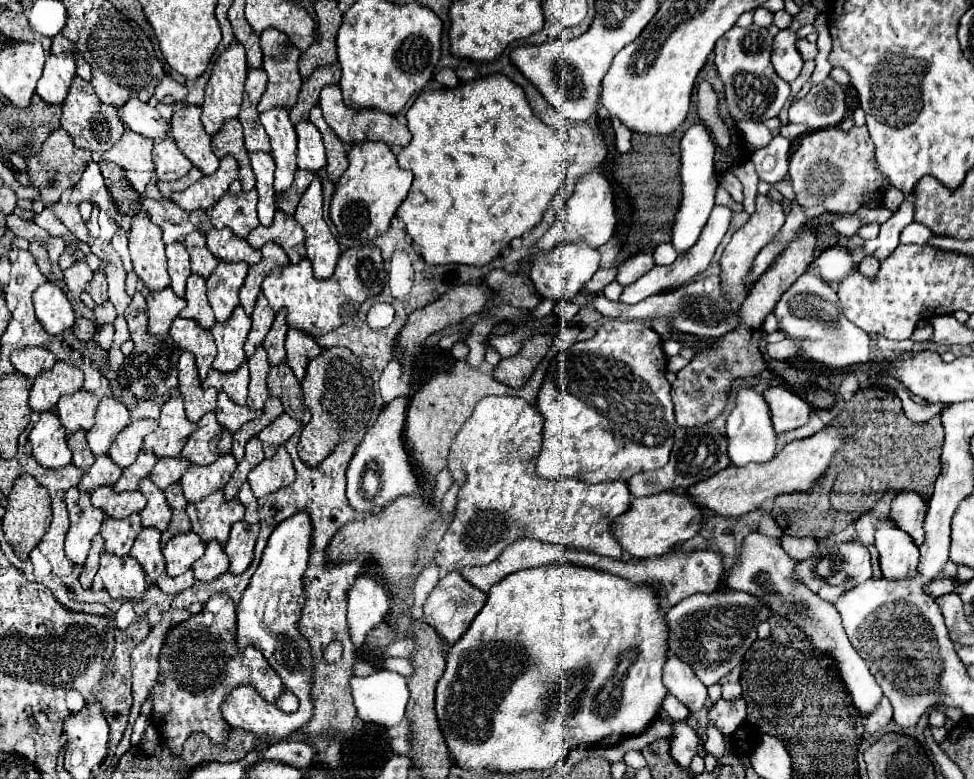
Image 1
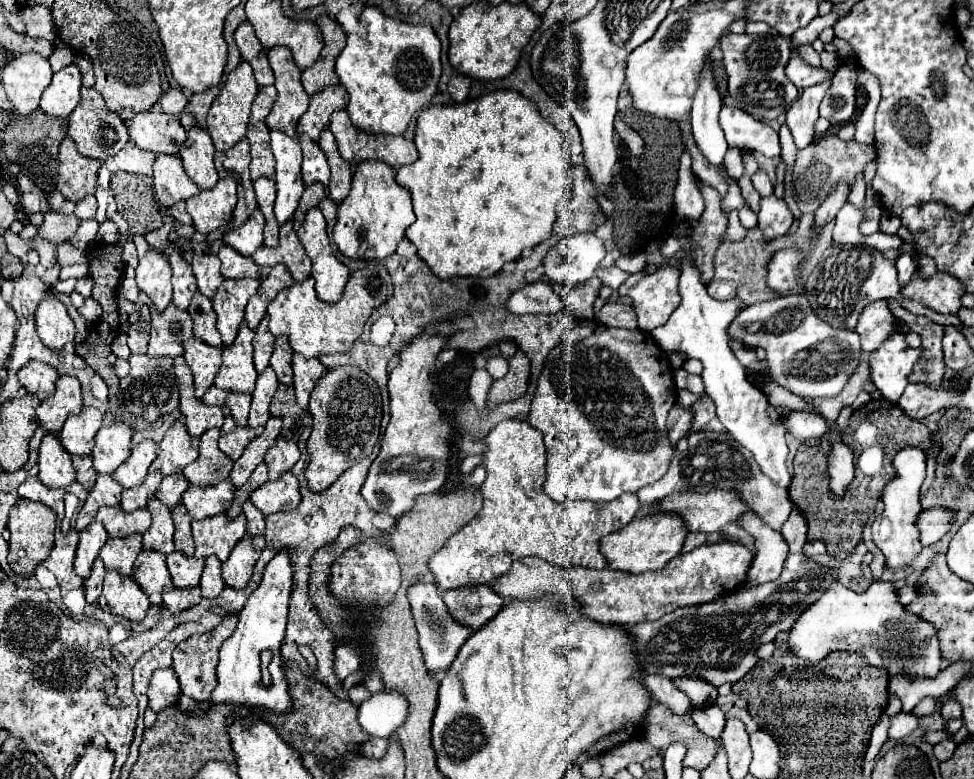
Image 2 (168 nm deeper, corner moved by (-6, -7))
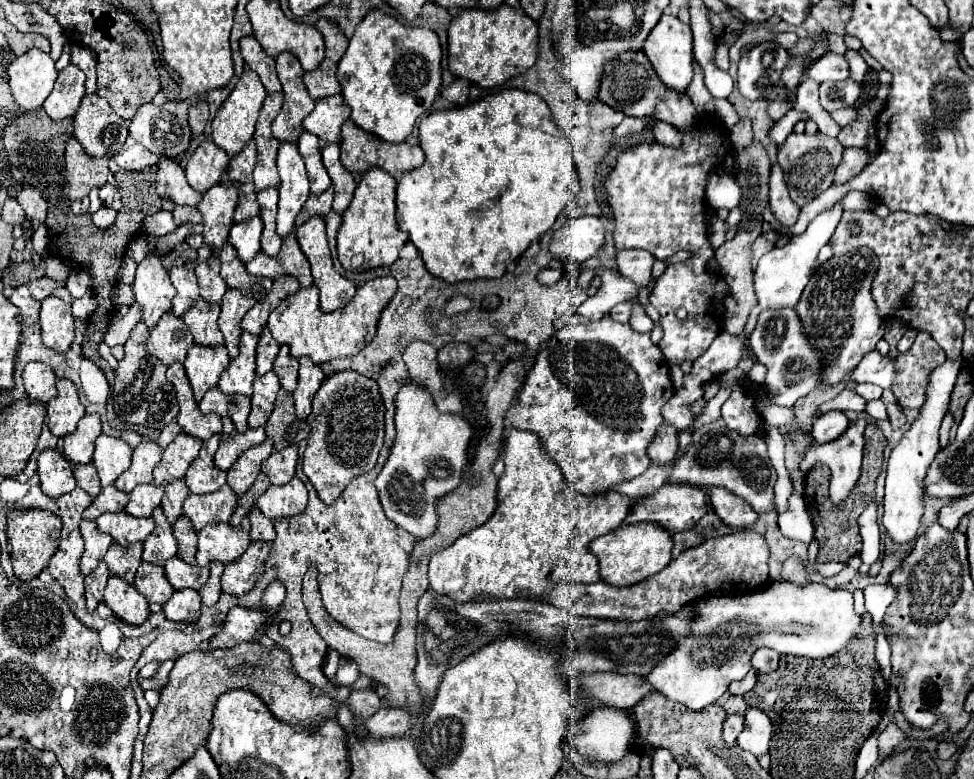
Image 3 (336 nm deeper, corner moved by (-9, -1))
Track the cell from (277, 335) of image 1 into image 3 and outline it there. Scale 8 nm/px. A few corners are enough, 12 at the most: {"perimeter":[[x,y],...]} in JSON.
{"perimeter":[[286,346],[274,360],[282,388],[292,394],[298,382],[298,360]]}

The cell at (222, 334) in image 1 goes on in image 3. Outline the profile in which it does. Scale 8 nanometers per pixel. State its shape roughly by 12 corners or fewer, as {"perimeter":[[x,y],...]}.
{"perimeter":[[242,332],[240,354],[218,390],[252,396],[258,336]]}

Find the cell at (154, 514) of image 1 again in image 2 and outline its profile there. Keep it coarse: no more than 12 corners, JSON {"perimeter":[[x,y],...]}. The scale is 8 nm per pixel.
{"perimeter":[[157,498],[147,502],[153,516],[143,534],[145,550],[171,554],[173,518],[171,510]]}

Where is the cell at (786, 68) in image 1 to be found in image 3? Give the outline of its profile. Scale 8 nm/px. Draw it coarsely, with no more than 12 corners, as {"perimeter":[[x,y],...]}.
{"perimeter":[[828,52],[810,64],[806,78],[816,82],[846,80],[844,56]]}

